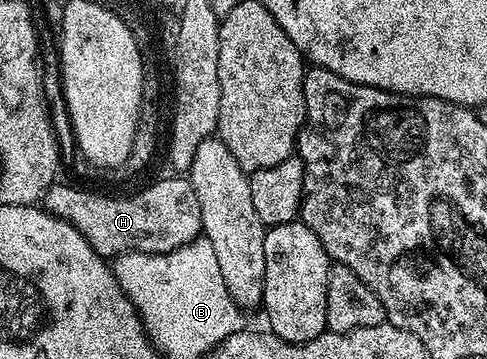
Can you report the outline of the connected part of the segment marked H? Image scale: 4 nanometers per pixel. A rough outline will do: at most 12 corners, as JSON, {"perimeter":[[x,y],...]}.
{"perimeter":[[185,176],[131,197],[55,183],[44,208],[101,257],[167,253],[203,232]]}

